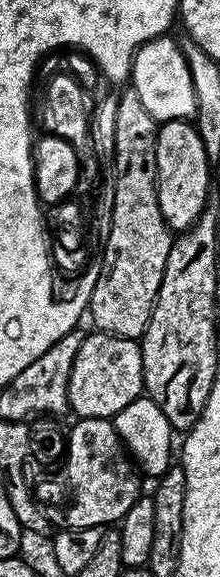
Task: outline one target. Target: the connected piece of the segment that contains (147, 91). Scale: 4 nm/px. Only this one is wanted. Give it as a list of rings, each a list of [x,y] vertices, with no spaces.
[[[171,35],[155,37],[135,50],[135,60],[131,62],[129,85],[130,88],[137,91],[137,96],[141,98],[141,104],[145,107],[145,111],[149,111],[149,115],[153,115],[153,119],[157,123],[185,121],[195,116],[197,95],[193,95],[193,79],[189,76],[189,67],[180,42],[178,40],[175,42]]]

